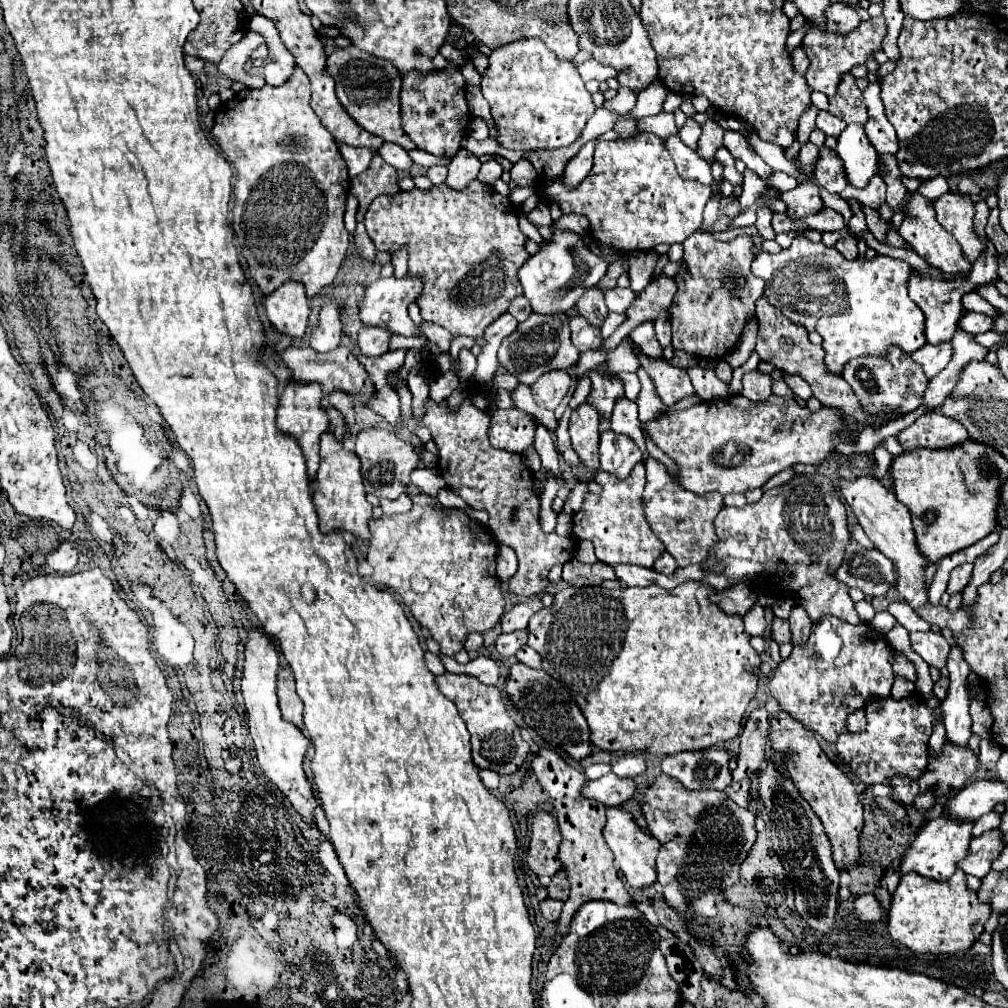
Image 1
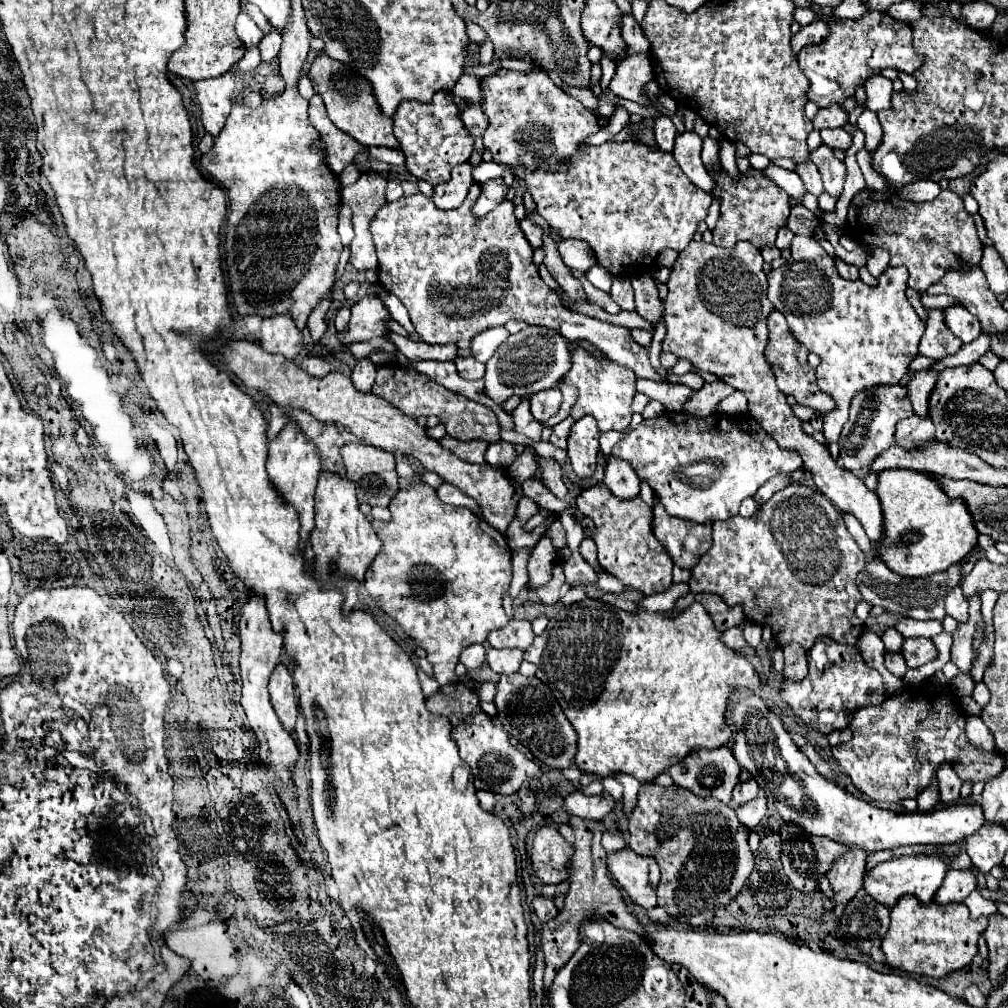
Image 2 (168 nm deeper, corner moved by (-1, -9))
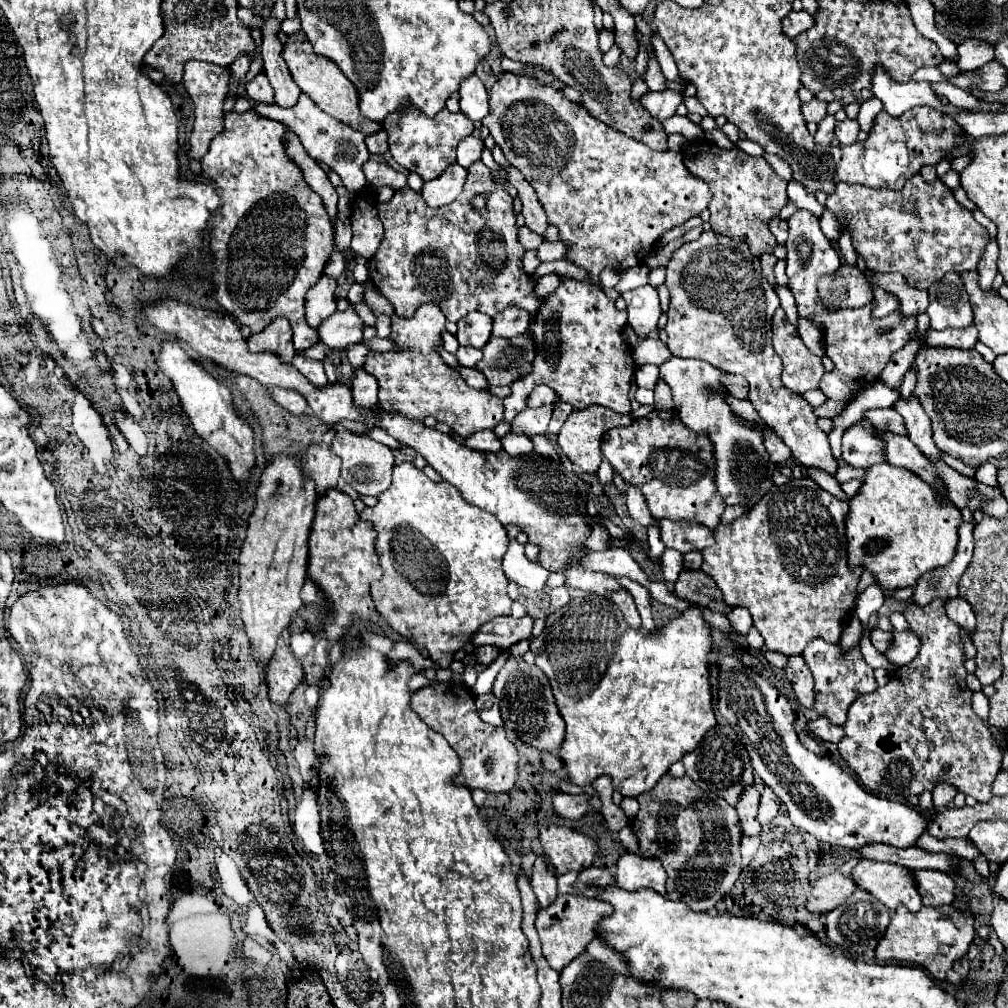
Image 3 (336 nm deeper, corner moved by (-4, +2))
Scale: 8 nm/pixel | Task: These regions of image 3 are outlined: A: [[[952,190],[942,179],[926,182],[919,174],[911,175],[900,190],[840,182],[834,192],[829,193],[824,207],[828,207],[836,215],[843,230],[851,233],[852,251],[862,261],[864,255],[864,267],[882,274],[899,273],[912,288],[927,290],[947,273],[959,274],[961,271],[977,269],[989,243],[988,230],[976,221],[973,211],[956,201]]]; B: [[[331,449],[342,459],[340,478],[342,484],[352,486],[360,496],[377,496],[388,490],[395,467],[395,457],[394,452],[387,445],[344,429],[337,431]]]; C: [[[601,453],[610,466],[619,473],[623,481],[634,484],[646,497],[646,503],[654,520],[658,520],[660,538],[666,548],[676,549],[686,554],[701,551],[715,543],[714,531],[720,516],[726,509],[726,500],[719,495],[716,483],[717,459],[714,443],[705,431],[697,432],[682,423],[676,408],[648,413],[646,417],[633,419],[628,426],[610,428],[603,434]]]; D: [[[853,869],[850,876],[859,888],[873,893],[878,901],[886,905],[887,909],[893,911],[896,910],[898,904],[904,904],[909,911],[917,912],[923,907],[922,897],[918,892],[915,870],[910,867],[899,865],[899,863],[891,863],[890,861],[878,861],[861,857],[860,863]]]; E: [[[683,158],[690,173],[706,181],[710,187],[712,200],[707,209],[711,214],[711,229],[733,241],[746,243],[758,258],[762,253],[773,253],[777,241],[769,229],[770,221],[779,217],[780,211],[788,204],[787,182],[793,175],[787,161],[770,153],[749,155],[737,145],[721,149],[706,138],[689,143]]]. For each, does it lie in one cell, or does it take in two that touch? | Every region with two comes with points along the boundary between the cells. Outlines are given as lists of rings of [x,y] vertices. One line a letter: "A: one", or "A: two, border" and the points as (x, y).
A: one
B: one
C: two, border (658, 520), (663, 517), (673, 520), (694, 520), (708, 526), (713, 531)
D: one
E: two, border (763, 155), (763, 158), (771, 168), (787, 181)

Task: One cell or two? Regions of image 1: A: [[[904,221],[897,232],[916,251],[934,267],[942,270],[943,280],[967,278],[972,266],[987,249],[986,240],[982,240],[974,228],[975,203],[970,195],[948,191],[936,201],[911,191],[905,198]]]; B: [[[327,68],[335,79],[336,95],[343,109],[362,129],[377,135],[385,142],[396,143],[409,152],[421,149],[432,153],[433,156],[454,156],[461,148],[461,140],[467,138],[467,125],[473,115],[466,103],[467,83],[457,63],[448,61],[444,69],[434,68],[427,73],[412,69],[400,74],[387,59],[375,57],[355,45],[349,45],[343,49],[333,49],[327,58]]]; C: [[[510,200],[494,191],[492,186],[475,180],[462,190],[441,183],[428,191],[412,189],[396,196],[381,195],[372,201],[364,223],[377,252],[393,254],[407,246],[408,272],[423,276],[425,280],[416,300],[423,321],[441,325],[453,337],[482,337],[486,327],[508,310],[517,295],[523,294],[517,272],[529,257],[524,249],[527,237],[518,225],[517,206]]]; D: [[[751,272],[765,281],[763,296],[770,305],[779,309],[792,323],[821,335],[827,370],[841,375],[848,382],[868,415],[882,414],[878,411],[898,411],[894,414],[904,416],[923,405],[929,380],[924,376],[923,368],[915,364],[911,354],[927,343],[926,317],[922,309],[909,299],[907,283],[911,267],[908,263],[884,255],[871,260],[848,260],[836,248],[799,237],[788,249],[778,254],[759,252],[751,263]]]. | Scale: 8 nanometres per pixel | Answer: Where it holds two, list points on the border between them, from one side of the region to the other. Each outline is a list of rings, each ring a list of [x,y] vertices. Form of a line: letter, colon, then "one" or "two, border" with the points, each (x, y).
A: two, border (932, 202), (935, 219), (954, 238), (963, 256), (972, 264)
B: two, border (401, 74), (399, 95), (401, 126), (402, 130), (417, 148)
C: one
D: two, border (910, 354), (894, 344), (883, 355), (863, 355), (851, 359), (844, 366), (841, 374)

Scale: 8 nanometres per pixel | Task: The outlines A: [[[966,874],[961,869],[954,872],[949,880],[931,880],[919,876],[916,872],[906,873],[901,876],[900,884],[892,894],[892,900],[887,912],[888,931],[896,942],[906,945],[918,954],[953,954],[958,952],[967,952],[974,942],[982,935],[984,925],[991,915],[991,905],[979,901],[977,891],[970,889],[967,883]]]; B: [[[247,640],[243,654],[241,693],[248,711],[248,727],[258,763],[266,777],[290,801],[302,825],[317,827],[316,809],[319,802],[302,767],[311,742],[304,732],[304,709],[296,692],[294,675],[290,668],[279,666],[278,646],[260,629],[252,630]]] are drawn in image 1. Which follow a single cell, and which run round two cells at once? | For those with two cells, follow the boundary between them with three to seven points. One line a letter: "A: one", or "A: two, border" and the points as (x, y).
A: one
B: two, border (280, 667), (276, 673), (278, 708), (286, 720), (295, 724), (303, 731)

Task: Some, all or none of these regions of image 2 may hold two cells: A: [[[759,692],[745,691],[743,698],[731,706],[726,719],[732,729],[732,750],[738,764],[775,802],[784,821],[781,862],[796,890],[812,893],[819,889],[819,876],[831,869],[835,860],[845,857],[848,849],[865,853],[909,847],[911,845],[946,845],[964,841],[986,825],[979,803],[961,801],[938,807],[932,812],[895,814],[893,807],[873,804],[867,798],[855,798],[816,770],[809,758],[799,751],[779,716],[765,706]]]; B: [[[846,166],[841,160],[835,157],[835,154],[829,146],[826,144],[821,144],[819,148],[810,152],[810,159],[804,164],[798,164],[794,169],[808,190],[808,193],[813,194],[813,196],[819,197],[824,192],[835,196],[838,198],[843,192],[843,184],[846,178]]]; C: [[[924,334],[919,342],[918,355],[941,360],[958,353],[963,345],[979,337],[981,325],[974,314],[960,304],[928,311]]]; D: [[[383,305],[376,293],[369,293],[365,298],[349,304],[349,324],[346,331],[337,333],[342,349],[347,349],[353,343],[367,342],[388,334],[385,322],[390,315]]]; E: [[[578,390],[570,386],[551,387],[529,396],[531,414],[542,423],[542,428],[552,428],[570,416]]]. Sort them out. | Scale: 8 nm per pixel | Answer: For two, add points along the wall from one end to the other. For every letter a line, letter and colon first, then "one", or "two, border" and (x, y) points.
A: two, border (784, 823), (792, 823), (811, 835), (828, 837), (848, 848)
B: two, border (810, 159), (820, 173), (824, 191)
C: two, border (942, 309), (942, 319), (946, 327), (964, 344)
D: one
E: two, border (560, 389), (561, 400), (558, 409), (541, 422)

